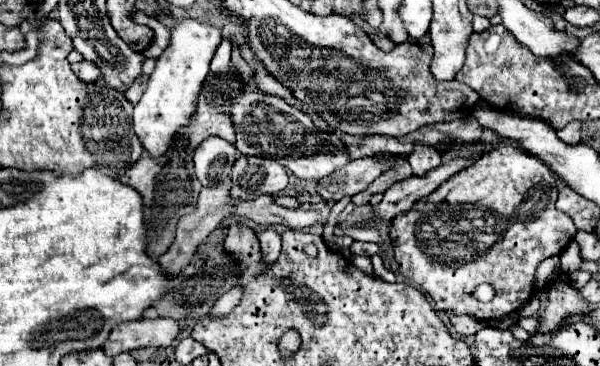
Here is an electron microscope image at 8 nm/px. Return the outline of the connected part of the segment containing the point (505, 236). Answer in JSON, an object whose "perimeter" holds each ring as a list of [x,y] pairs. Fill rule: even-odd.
{"perimeter":[[[499,144],[491,152],[483,154],[475,164],[459,172],[459,176],[453,176],[429,196],[417,200],[409,212],[391,222],[389,234],[393,238],[399,272],[421,286],[423,292],[433,298],[437,310],[453,312],[457,316],[467,314],[477,320],[493,320],[515,314],[533,296],[535,268],[539,262],[565,250],[577,232],[573,220],[555,208],[557,196],[557,174],[553,174],[541,158],[513,144]],[[439,204],[445,204],[445,208],[437,210]],[[457,204],[479,204],[477,208],[483,212],[455,212]],[[479,282],[493,284],[495,298],[491,302],[483,304],[471,296]]]}

